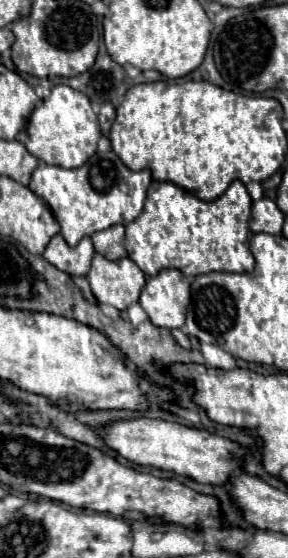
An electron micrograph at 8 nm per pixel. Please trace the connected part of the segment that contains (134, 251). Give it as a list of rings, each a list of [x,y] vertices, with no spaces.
[[[153,180],[143,212],[125,224],[125,250],[149,276],[155,276],[163,268],[177,268],[185,276],[199,276],[213,270],[251,272],[255,260],[245,244],[249,238],[251,204],[251,196],[239,180],[233,180],[213,202],[203,202],[171,182]]]

